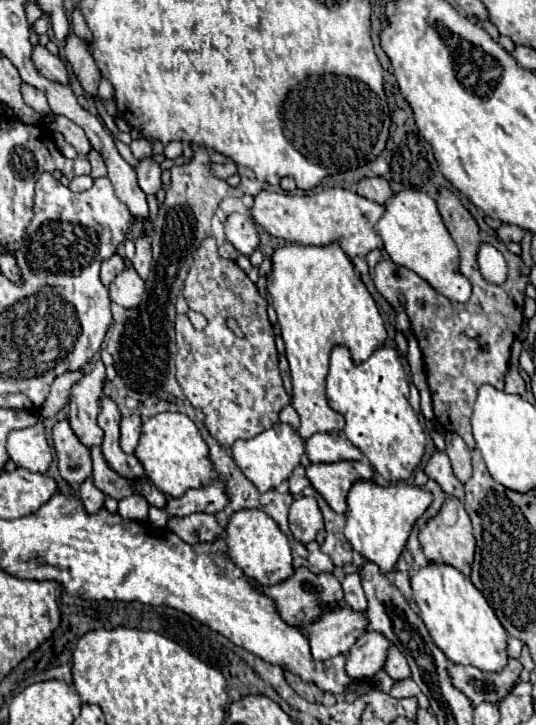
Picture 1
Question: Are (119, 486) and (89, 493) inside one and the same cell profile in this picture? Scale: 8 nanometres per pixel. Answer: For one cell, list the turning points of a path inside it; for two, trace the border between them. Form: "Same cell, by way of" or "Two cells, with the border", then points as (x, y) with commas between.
Two cells, with the border (92, 476), (93, 483), (106, 495)

